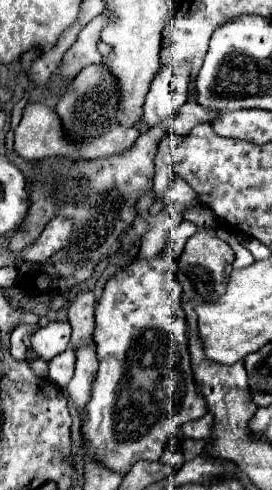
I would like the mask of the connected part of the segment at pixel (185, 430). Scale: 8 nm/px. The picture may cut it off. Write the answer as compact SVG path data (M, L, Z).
M206 414L194 422L188 422L188 424L182 424L180 426L180 432L184 438L208 438L210 436L210 430L212 430L212 416Z

